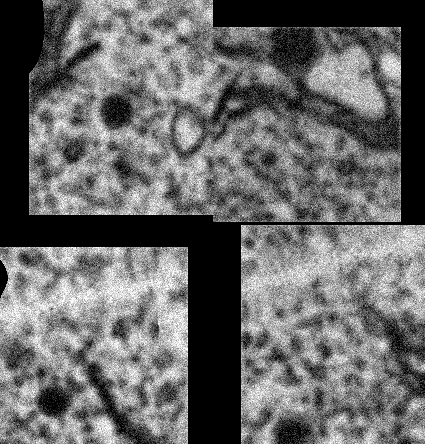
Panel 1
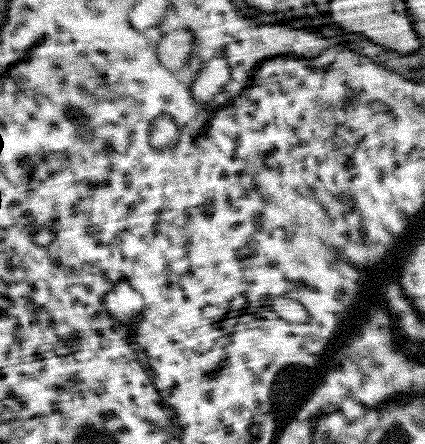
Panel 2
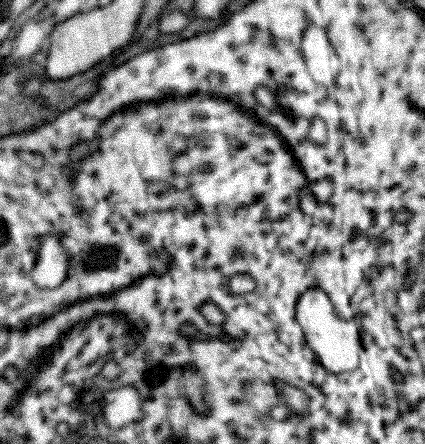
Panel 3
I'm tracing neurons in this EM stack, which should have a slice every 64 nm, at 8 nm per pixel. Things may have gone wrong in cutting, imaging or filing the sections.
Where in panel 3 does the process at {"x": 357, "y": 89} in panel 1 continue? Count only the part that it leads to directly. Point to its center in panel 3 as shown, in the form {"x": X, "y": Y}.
{"x": 78, "y": 42}

